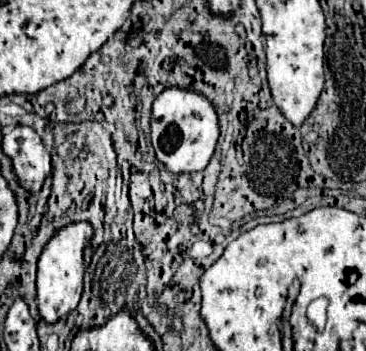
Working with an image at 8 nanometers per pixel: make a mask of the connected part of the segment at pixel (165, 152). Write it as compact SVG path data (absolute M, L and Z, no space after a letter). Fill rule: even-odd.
M169 87L155 99L151 111L151 143L157 161L173 175L203 171L215 151L217 137L217 113L209 99L203 95L179 87Z

